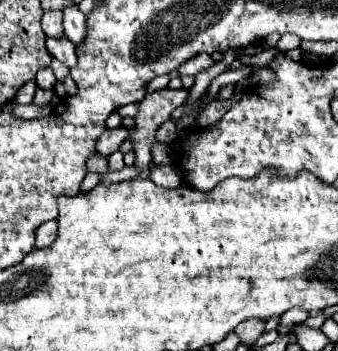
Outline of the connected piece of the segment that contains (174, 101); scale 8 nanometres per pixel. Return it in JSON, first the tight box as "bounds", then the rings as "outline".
{"bounds":[128,88,188,172],"outline":[[[162,88],[146,94],[146,98],[138,104],[138,116],[134,118],[136,128],[128,130],[134,140],[135,165],[140,172],[149,168],[152,162],[151,148],[154,144],[154,134],[160,124],[170,120],[172,112],[184,104],[188,98],[188,90],[172,90]]]}

